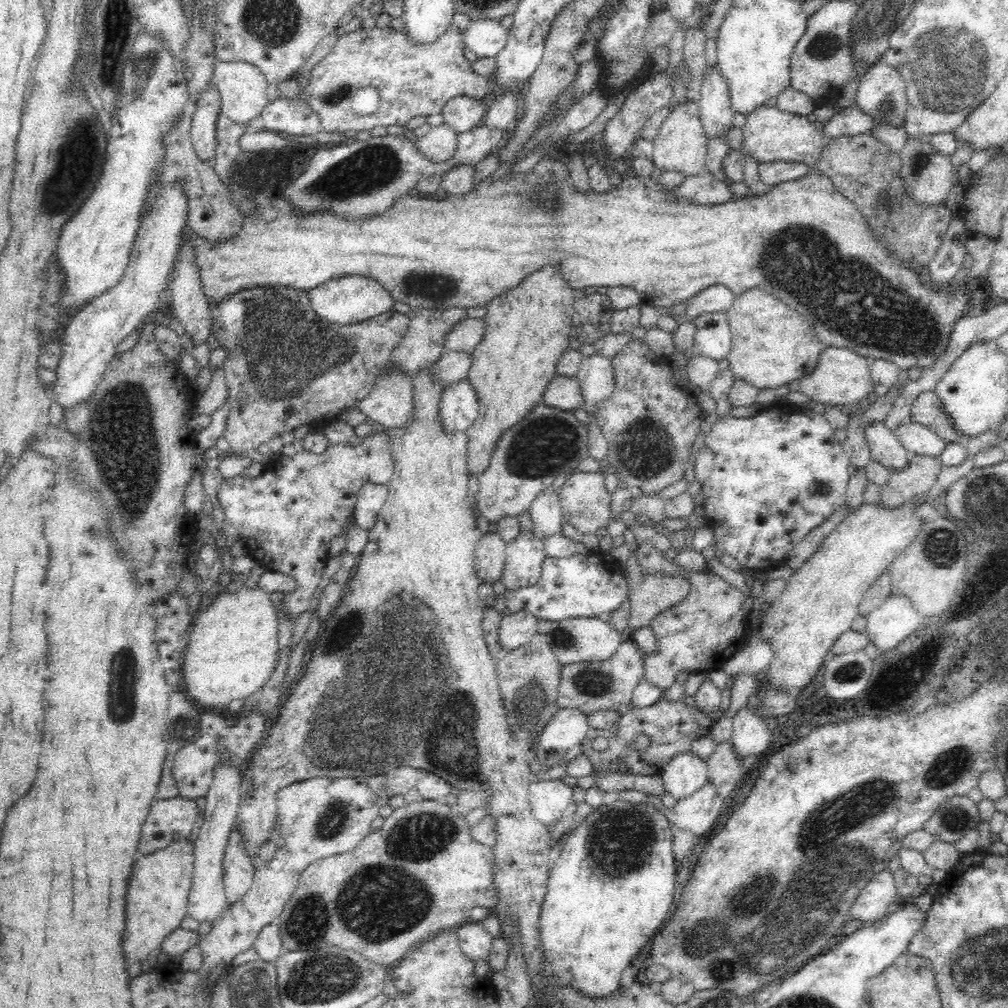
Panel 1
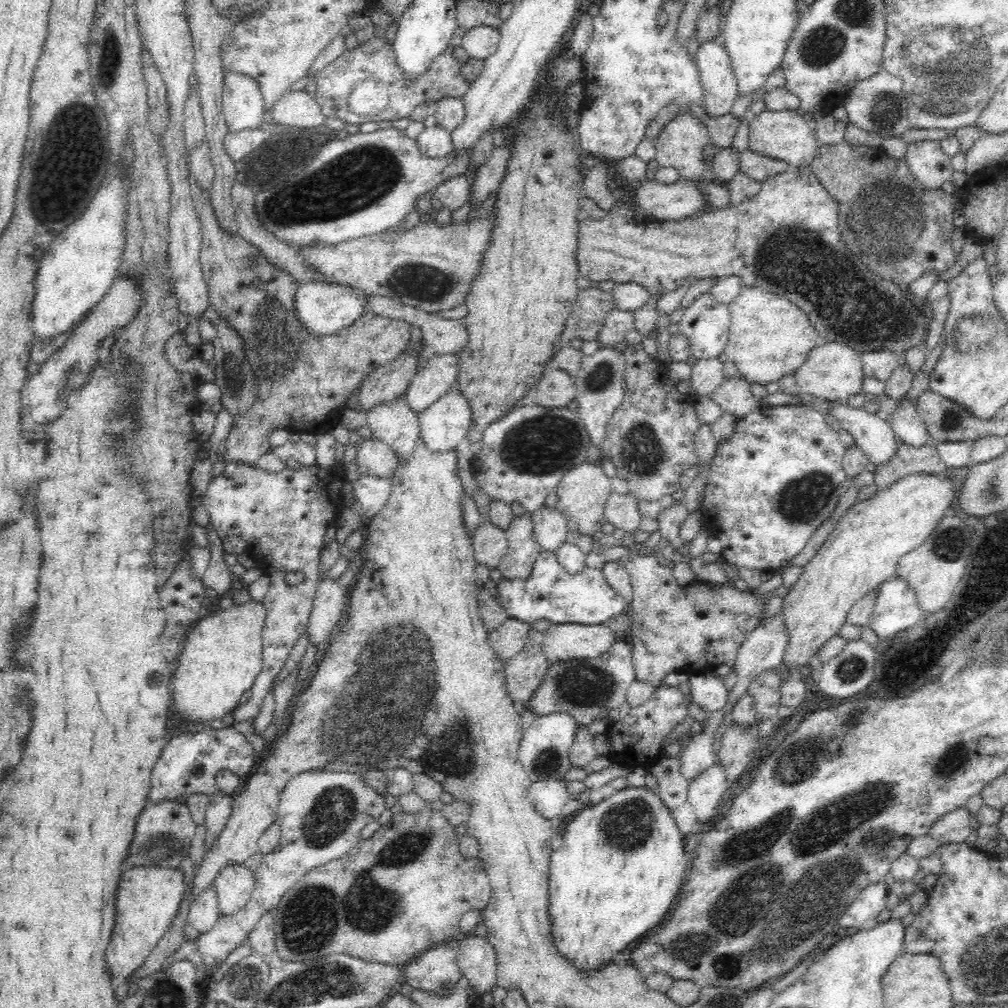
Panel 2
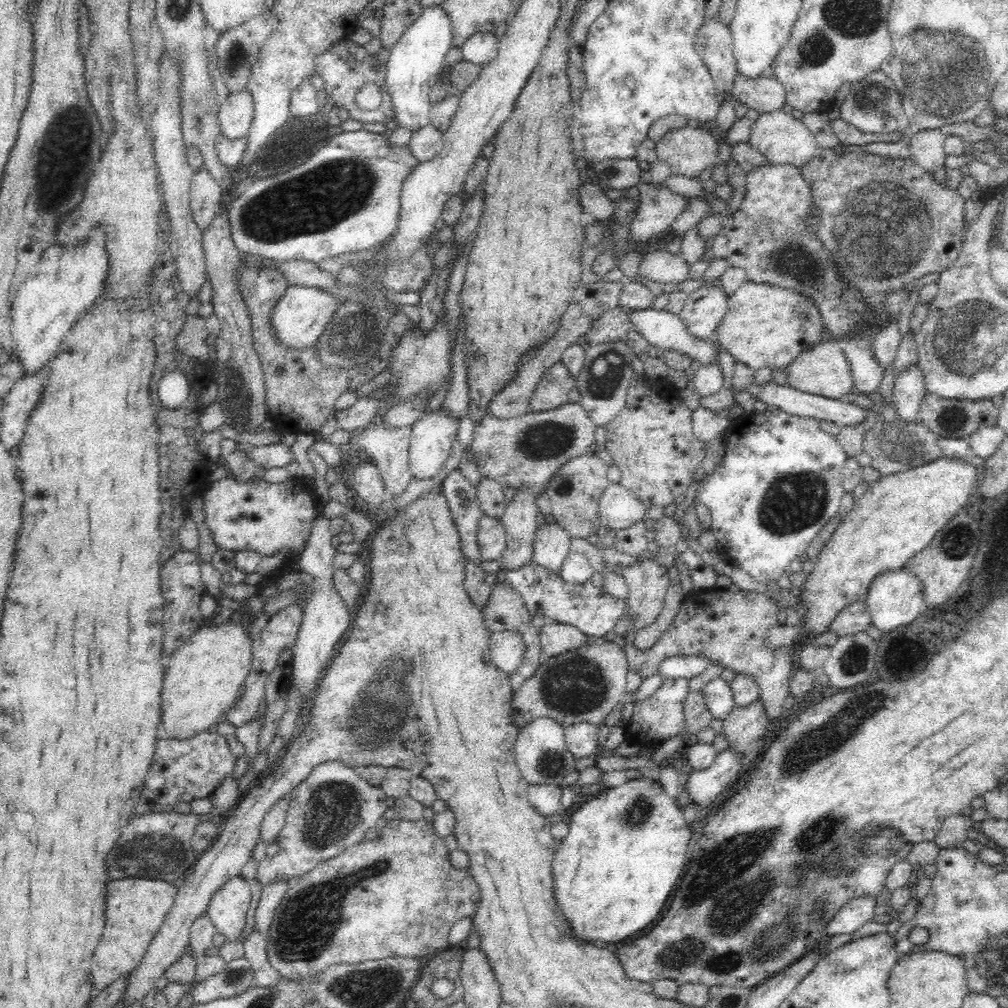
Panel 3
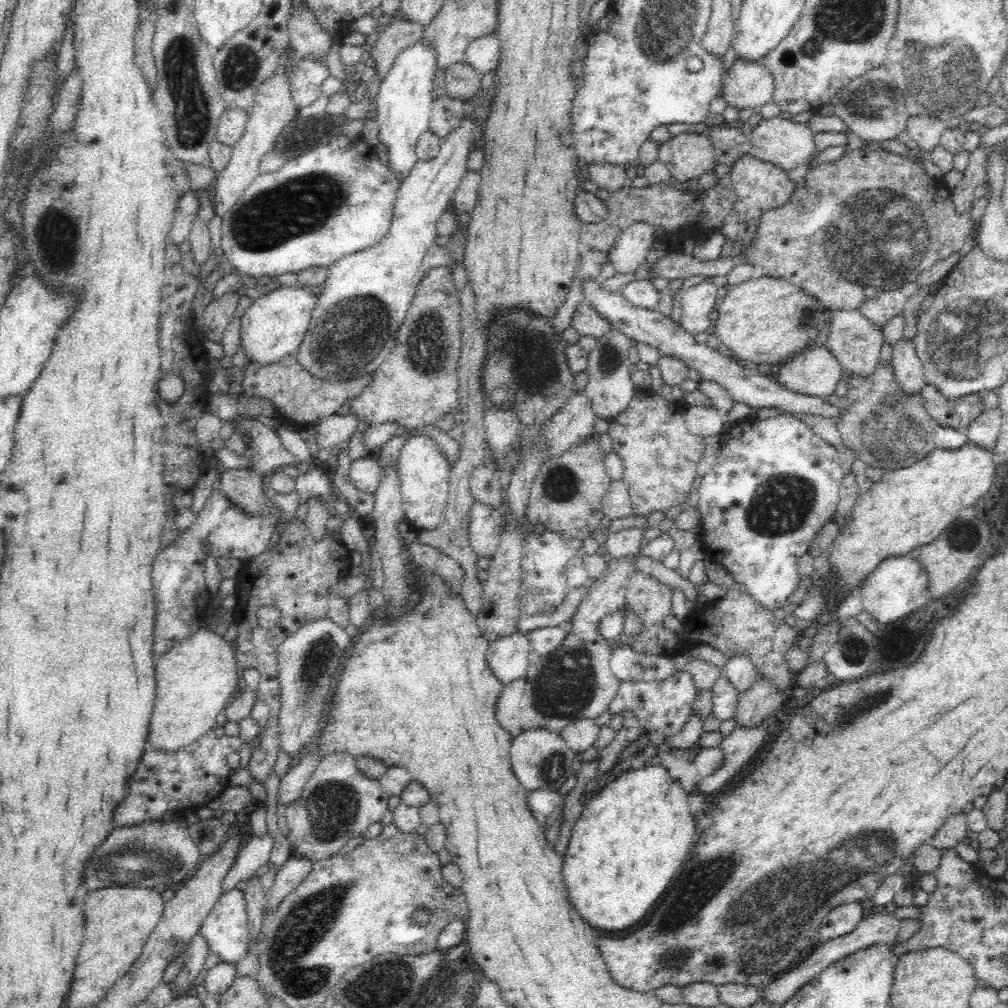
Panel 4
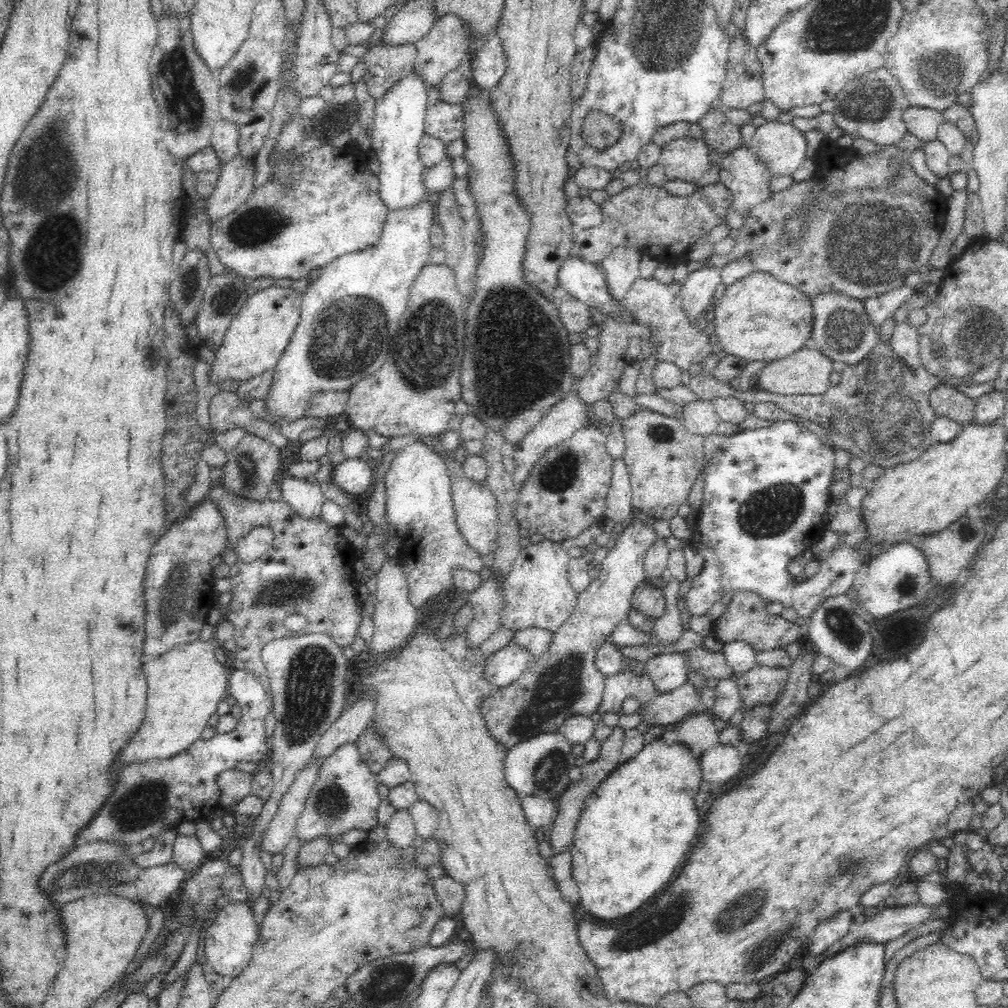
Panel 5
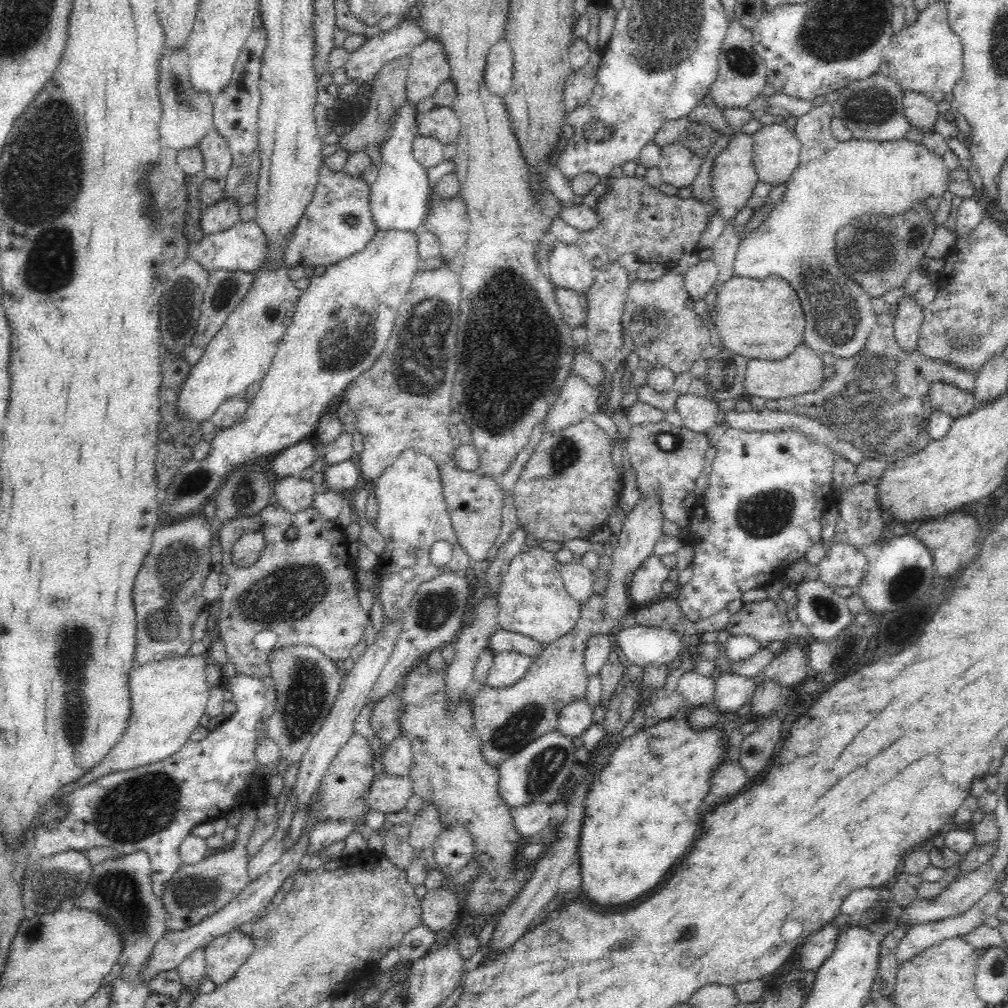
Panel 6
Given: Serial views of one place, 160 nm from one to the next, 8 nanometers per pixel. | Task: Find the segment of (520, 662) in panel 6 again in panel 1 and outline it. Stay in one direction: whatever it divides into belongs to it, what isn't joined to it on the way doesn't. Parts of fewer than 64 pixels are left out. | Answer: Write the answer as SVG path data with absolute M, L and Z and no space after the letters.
M516 611L503 615L498 630L500 647L508 654L527 645L537 634L538 619L528 611Z

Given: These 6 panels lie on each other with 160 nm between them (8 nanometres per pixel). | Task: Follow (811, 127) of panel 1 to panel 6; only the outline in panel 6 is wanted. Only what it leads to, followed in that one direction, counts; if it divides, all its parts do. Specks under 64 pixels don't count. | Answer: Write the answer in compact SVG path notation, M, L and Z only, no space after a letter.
M785 123L762 125L753 135L752 165L756 170L757 181L777 185L789 180L792 172L798 167L800 141L786 127Z

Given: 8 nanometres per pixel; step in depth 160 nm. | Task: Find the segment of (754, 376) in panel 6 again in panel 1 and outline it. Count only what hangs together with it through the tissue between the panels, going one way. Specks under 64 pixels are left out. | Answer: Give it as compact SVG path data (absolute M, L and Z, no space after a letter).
M824 346L818 362L810 374L797 379L799 391L811 400L836 407L837 405L863 405L866 397L874 390L874 381L870 376L867 357L860 356L846 348Z

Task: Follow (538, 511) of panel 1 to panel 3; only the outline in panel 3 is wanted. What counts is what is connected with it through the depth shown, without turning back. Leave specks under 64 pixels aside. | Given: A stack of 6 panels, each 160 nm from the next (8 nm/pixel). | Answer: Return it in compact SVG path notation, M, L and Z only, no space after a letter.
M541 522L532 542L532 549L532 563L542 566L549 574L561 576L562 566L571 551L571 539L556 522Z

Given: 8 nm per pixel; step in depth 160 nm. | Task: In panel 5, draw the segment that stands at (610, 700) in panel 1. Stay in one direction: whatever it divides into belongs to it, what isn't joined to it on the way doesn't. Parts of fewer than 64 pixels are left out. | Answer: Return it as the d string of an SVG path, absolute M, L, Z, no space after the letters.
M638 520L629 522L620 534L616 546L608 551L600 563L601 570L598 578L584 592L577 593L577 603L572 616L553 634L548 650L529 662L527 669L514 682L508 686L495 688L480 704L484 725L492 739L496 739L498 743L504 745L504 748L510 750L515 744L527 741L538 733L558 731L559 726L562 726L562 722L569 716L574 714L590 716L597 712L602 700L604 675L594 665L596 650L604 642L610 640L618 624L626 621L628 613L632 610L633 594L645 580L644 558L650 546L653 546L657 540L654 524L646 524Z

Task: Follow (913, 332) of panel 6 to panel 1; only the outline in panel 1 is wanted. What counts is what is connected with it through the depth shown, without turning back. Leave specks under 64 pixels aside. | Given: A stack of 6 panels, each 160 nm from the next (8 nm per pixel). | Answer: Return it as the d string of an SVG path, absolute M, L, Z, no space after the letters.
M910 418L898 424L893 433L907 451L918 454L938 457L947 443L931 428L912 422Z

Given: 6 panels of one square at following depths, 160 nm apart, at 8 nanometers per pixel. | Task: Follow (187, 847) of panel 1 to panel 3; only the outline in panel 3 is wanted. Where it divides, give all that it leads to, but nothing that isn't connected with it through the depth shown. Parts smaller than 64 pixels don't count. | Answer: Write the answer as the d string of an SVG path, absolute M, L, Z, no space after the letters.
M123 878L106 882L105 924L98 940L98 948L92 956L92 970L88 972L94 994L111 986L112 982L127 977L140 964L146 948L176 896L176 888L164 880L144 878Z

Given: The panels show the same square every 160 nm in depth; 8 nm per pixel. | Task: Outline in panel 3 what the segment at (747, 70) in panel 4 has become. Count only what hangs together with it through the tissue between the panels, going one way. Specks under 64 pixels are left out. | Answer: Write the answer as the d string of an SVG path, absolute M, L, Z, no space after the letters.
M737 72L734 79L732 97L748 109L767 113L781 110L785 104L784 88L769 73L748 78Z

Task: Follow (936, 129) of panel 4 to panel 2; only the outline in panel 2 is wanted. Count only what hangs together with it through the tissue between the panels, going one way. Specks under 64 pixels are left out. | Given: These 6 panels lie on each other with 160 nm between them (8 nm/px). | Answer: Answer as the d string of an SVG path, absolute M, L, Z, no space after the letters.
M940 140L908 144L904 160L914 179L926 190L940 189L955 172L952 158L943 151Z

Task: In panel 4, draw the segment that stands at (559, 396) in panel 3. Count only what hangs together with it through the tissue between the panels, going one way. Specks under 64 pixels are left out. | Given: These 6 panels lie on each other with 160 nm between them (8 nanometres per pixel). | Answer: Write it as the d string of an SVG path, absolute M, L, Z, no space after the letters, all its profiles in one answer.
M522 307L503 309L486 320L483 335L486 338L486 358L480 385L484 398L489 399L492 407L512 407L522 426L542 423L562 408L574 392L574 374L567 361L566 344L548 318L534 315Z

